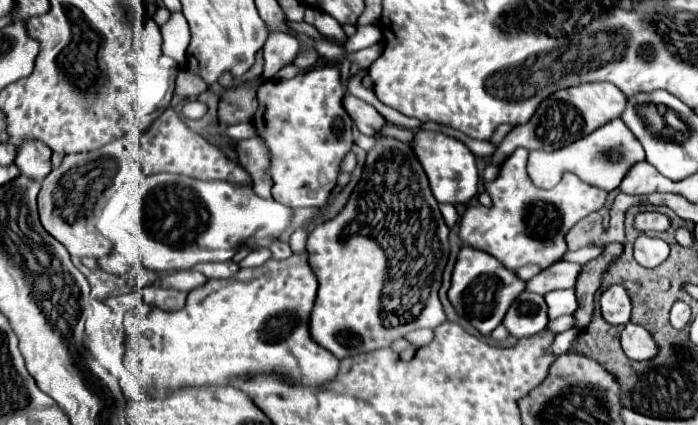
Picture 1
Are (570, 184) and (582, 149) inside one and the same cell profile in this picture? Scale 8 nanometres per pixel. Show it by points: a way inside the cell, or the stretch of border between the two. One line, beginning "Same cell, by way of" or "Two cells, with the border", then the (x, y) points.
Two cells, with the border (531, 179), (539, 188), (551, 189), (561, 181), (562, 175), (565, 172), (572, 172), (581, 178), (583, 182), (597, 188), (602, 188), (608, 193)

